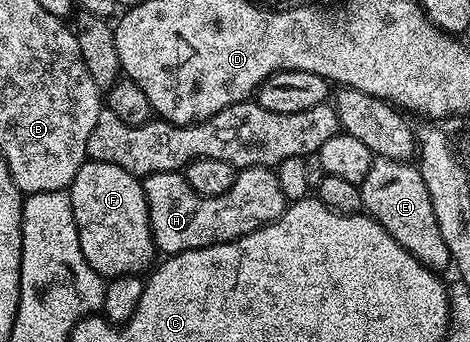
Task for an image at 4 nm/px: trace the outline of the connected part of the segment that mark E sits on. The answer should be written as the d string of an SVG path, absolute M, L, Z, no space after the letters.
M377 158L372 167L368 167L368 175L364 175L360 188L363 210L380 222L384 231L388 231L404 251L435 271L442 271L445 265L451 264L444 235L440 235L440 223L436 223L436 211L432 211L432 199L428 199L428 187L417 164Z

